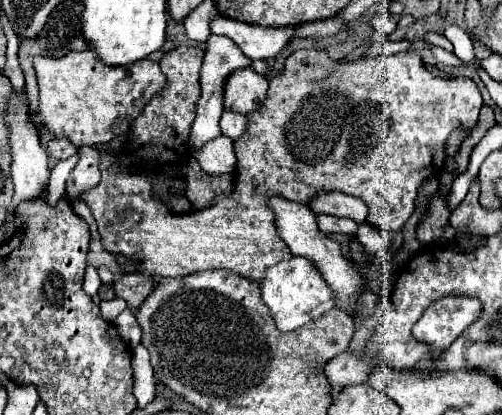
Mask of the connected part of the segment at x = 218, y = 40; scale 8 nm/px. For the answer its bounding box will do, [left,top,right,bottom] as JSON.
[189,34,251,150]

